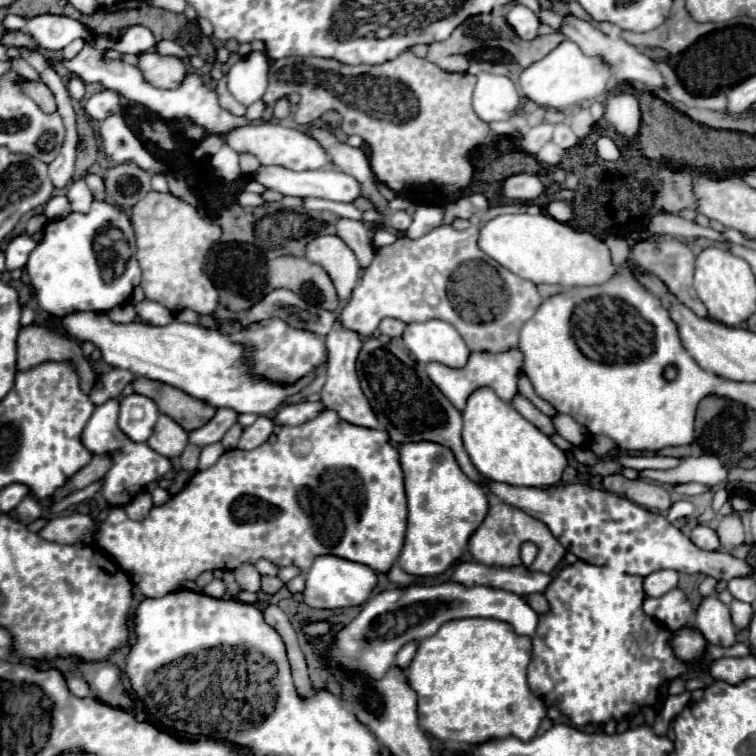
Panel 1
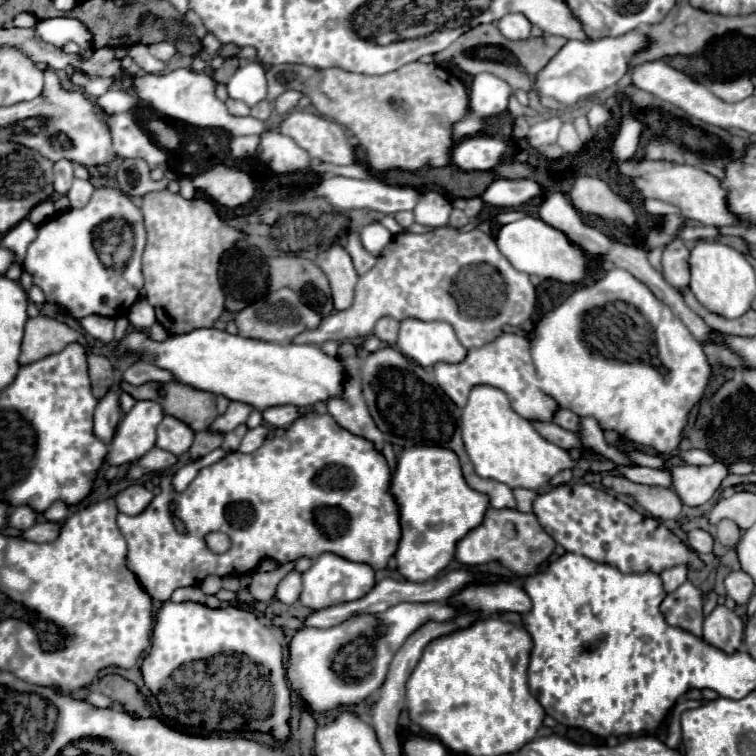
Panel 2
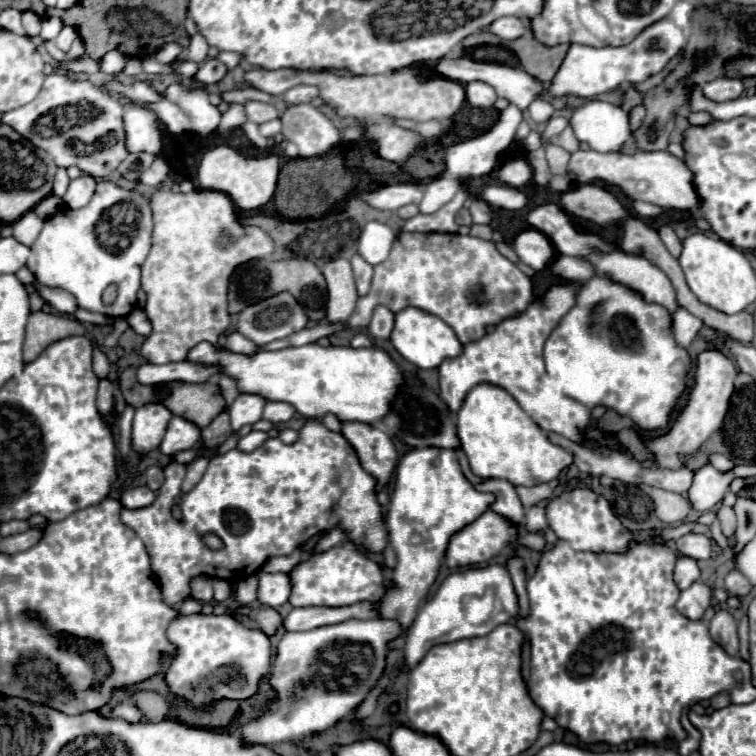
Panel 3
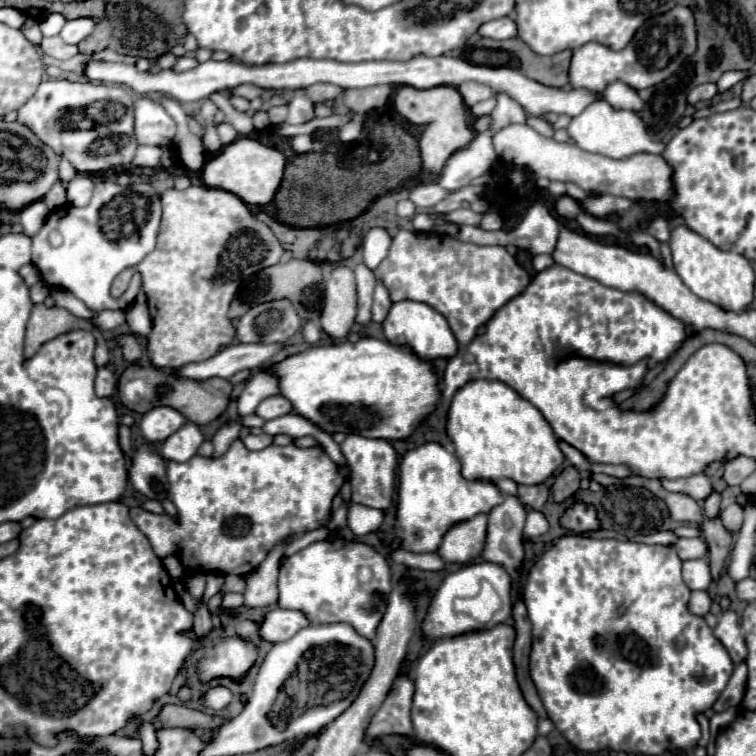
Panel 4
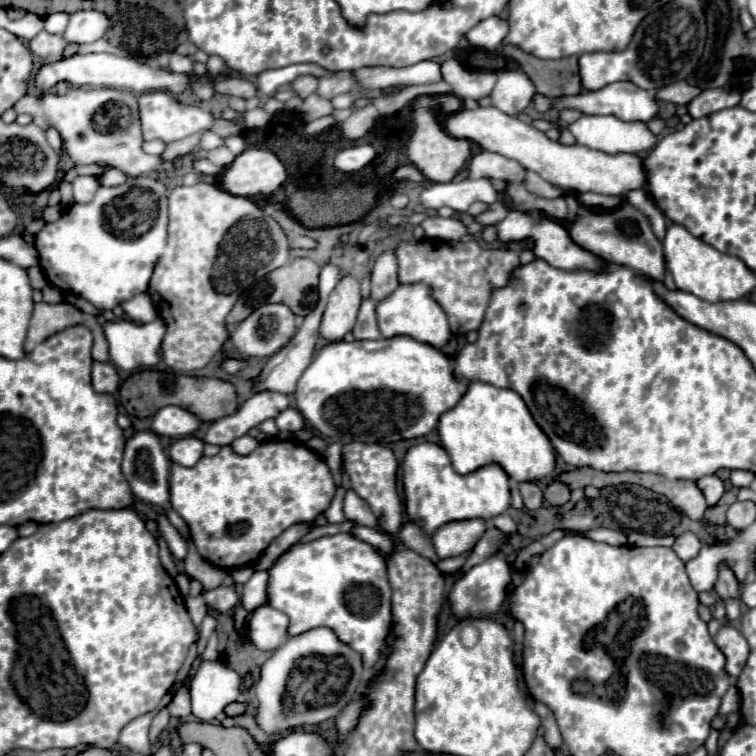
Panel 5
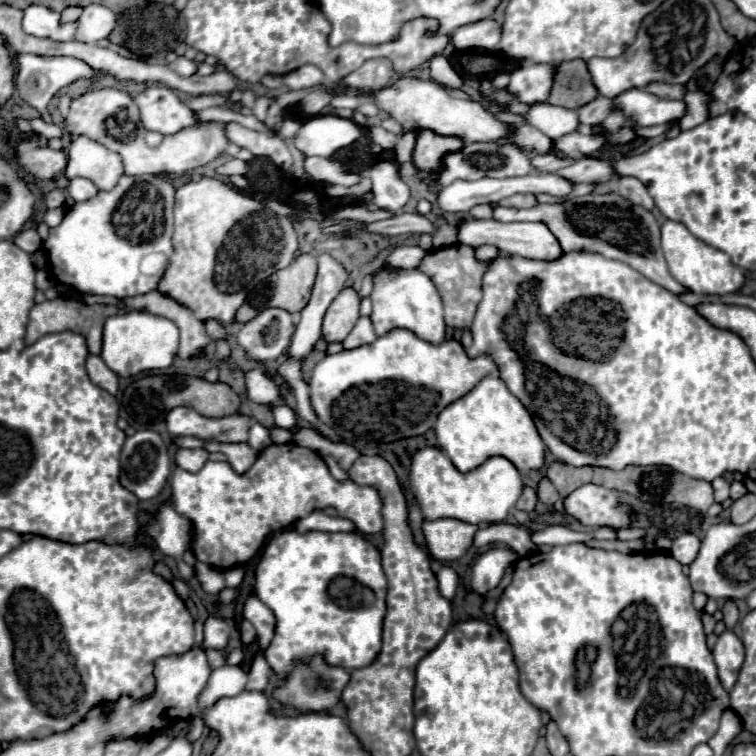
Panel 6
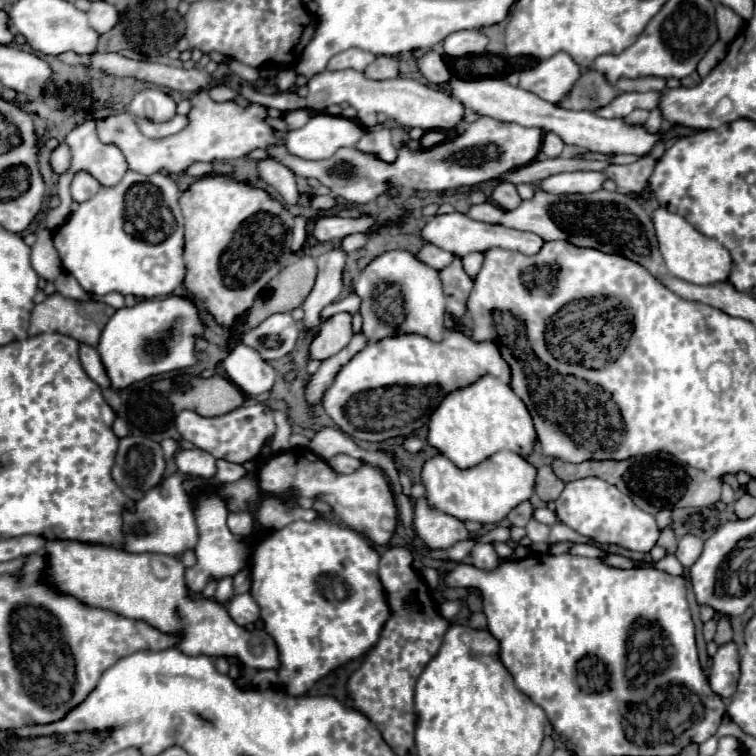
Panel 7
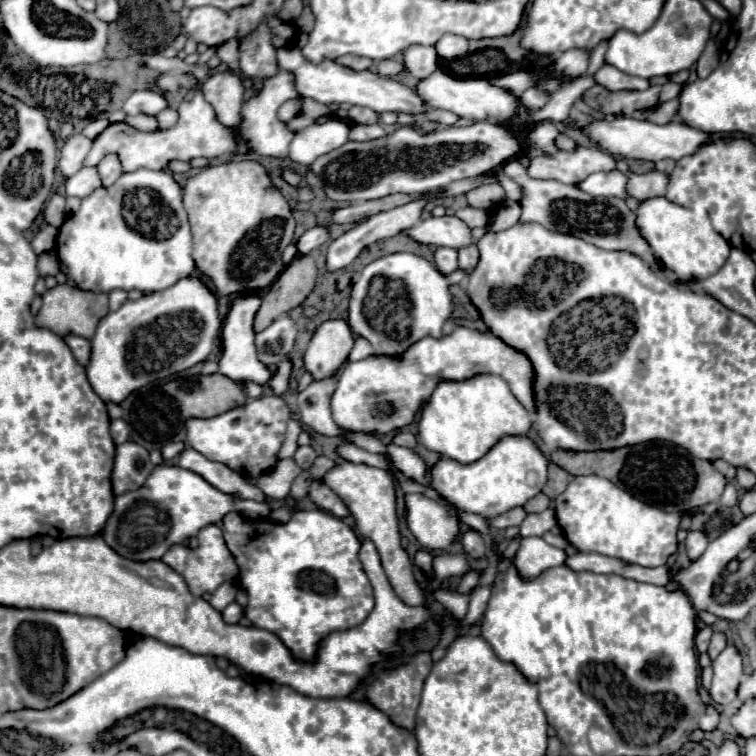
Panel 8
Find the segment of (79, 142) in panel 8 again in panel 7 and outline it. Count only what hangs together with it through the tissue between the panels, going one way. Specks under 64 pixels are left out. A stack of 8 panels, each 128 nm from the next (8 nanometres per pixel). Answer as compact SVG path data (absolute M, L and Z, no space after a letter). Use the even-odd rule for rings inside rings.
M60 144L52 154L50 154L50 168L56 172L56 174L62 174L66 172L70 166L70 148Z

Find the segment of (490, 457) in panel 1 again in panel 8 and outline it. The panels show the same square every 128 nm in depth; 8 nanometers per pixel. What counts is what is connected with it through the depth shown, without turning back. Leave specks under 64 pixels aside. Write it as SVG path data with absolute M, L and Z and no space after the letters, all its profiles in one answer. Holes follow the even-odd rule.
M480 374L466 382L442 382L420 416L420 444L460 464L480 460L500 438L526 436L532 414L514 398L506 382L492 374Z

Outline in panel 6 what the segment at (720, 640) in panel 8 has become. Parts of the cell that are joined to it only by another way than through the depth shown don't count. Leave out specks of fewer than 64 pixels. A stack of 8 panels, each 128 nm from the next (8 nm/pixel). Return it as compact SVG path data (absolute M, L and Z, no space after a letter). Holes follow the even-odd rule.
M724 600L724 604L722 604L722 614L724 614L724 624L726 624L726 628L734 628L734 624L738 622L738 606L736 606L736 602L734 600Z

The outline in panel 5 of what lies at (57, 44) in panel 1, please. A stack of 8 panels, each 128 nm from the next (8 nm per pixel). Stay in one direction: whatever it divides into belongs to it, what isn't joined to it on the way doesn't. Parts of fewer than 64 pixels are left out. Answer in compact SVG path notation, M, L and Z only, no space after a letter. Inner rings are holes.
M50 14L46 18L46 32L50 34L62 34L66 30L66 22L68 22L68 14Z

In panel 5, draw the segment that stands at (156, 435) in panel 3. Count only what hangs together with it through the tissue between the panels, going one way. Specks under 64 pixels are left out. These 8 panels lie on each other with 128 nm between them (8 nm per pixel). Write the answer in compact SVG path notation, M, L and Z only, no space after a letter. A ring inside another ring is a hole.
M164 406L152 416L150 430L158 436L182 438L194 434L198 426L198 418L194 418L194 414L190 414L188 410L182 410L180 406Z

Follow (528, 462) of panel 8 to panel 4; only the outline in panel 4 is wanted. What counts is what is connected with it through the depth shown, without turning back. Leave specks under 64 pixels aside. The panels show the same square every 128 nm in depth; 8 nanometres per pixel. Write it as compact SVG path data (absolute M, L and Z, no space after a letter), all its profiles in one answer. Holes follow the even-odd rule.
M428 442L406 452L398 468L398 480L394 532L400 538L402 548L416 554L436 552L444 534L454 524L470 520L476 514L488 514L504 498L492 482L466 480L460 474L460 460L436 442Z

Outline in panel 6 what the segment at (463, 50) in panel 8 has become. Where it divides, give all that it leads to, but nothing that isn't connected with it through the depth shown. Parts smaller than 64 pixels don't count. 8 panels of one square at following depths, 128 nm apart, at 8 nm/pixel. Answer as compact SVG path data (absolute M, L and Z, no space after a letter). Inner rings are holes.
M484 18L466 26L460 26L454 34L452 34L452 44L458 50L466 50L466 48L484 48L484 50L496 50L498 42L502 36L502 28L496 20L492 18Z

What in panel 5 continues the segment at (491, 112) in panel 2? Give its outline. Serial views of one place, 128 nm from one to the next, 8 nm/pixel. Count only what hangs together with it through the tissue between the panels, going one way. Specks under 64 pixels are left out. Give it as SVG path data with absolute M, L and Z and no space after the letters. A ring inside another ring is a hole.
M444 60L442 62L442 76L452 86L452 92L460 98L480 100L488 96L496 84L494 72L484 70L466 70L460 66L458 60Z

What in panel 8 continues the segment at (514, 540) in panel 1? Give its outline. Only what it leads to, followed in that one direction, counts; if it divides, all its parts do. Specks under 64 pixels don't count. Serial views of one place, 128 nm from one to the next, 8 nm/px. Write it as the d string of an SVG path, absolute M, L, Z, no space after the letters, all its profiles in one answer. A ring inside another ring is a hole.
M406 494L408 528L426 550L444 550L460 534L460 522L436 500L422 494Z

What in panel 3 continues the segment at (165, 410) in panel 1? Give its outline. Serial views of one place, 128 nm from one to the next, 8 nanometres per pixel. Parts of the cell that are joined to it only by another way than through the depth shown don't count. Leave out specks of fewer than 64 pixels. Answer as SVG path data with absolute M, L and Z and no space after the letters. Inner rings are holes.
M126 368L120 374L120 390L122 396L128 404L132 404L134 408L146 404L146 402L160 402L164 404L174 416L180 416L188 422L194 422L198 428L208 426L224 408L224 398L218 390L218 386L214 382L202 382L202 384L186 384L186 382L170 382L170 384L160 384L160 386L142 386L138 384L134 374L134 368Z

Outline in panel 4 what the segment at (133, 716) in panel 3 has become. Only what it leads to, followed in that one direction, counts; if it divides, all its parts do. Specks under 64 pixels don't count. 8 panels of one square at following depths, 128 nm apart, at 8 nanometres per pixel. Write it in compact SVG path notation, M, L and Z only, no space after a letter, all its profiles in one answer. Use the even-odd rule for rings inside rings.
M144 720L144 722L140 722L140 724L138 724L138 734L140 734L140 738L142 738L144 752L146 752L146 754L154 754L156 746L158 746L154 724L152 724L152 722L146 722L146 720Z

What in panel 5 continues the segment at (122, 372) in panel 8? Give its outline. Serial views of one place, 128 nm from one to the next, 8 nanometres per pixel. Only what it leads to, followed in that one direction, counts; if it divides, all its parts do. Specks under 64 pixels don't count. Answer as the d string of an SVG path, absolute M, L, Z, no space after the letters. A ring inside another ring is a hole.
M156 318L150 324L138 324L132 320L116 320L116 322L106 322L100 320L104 326L104 334L110 346L110 362L126 372L136 372L140 368L150 368L160 360L160 342L166 334L166 324L162 318Z

